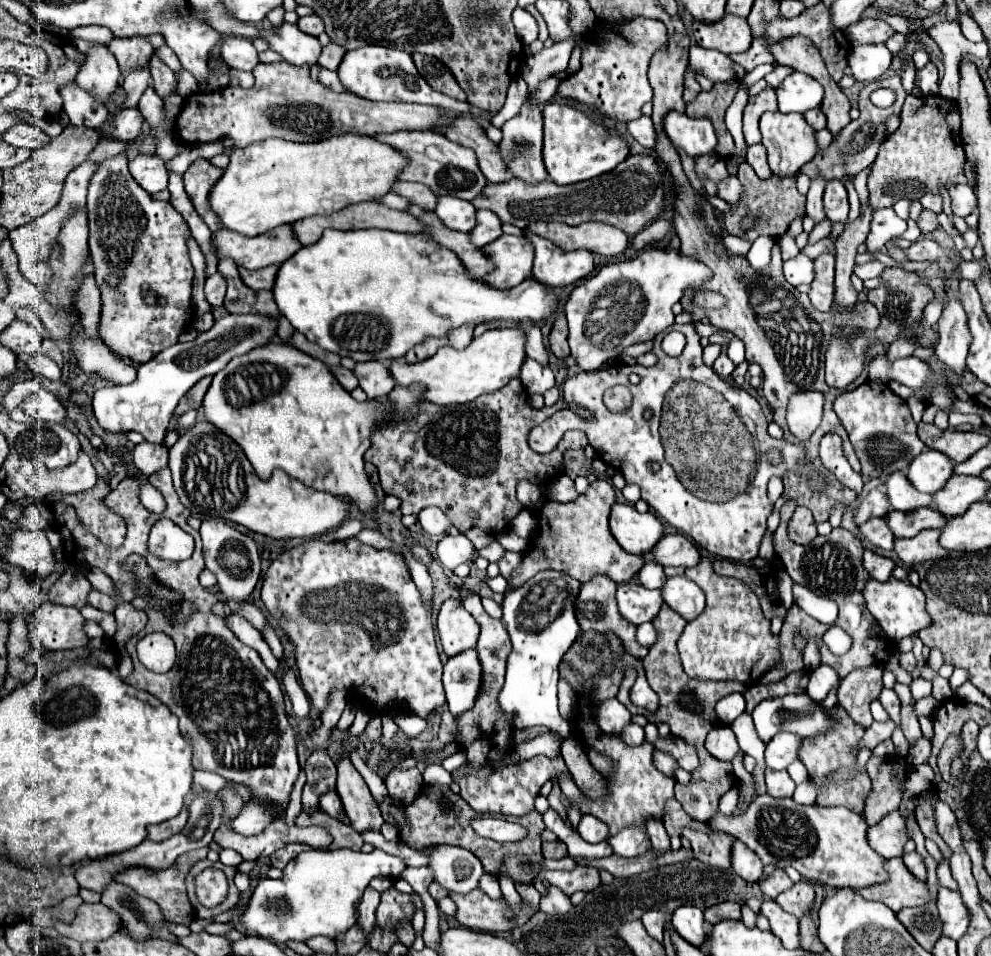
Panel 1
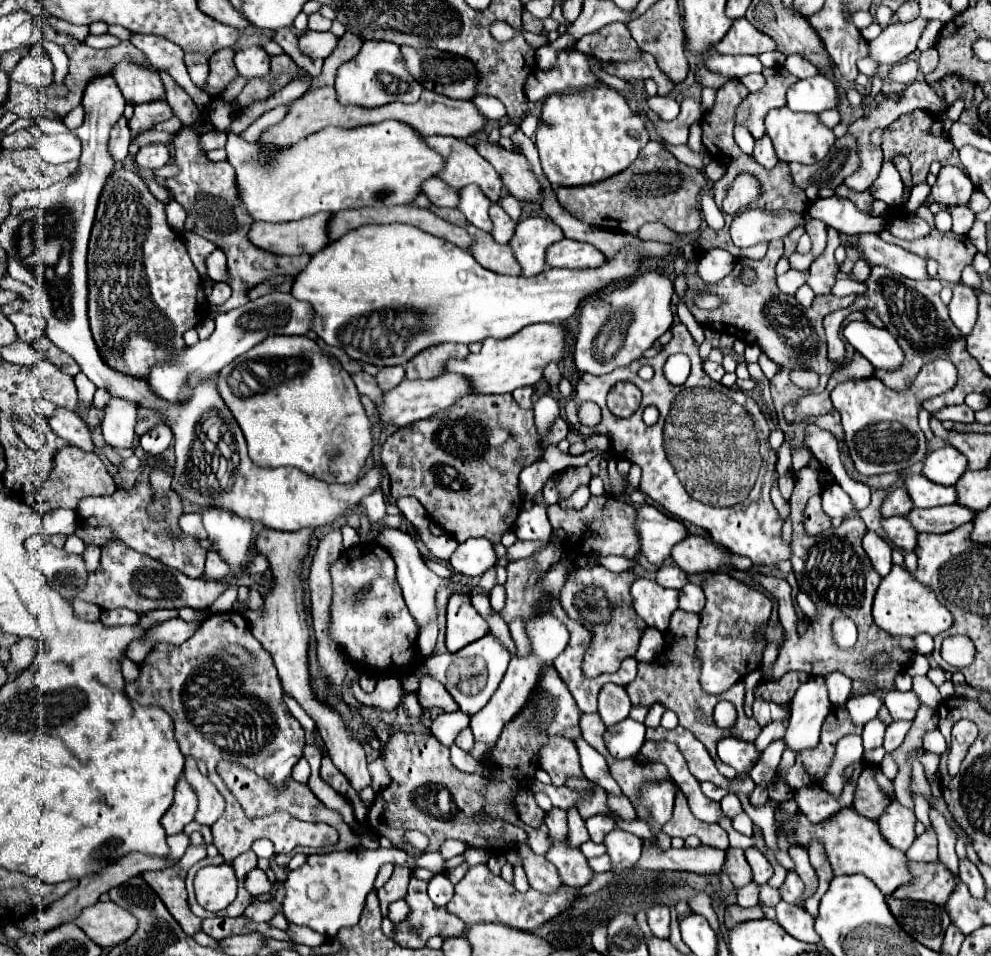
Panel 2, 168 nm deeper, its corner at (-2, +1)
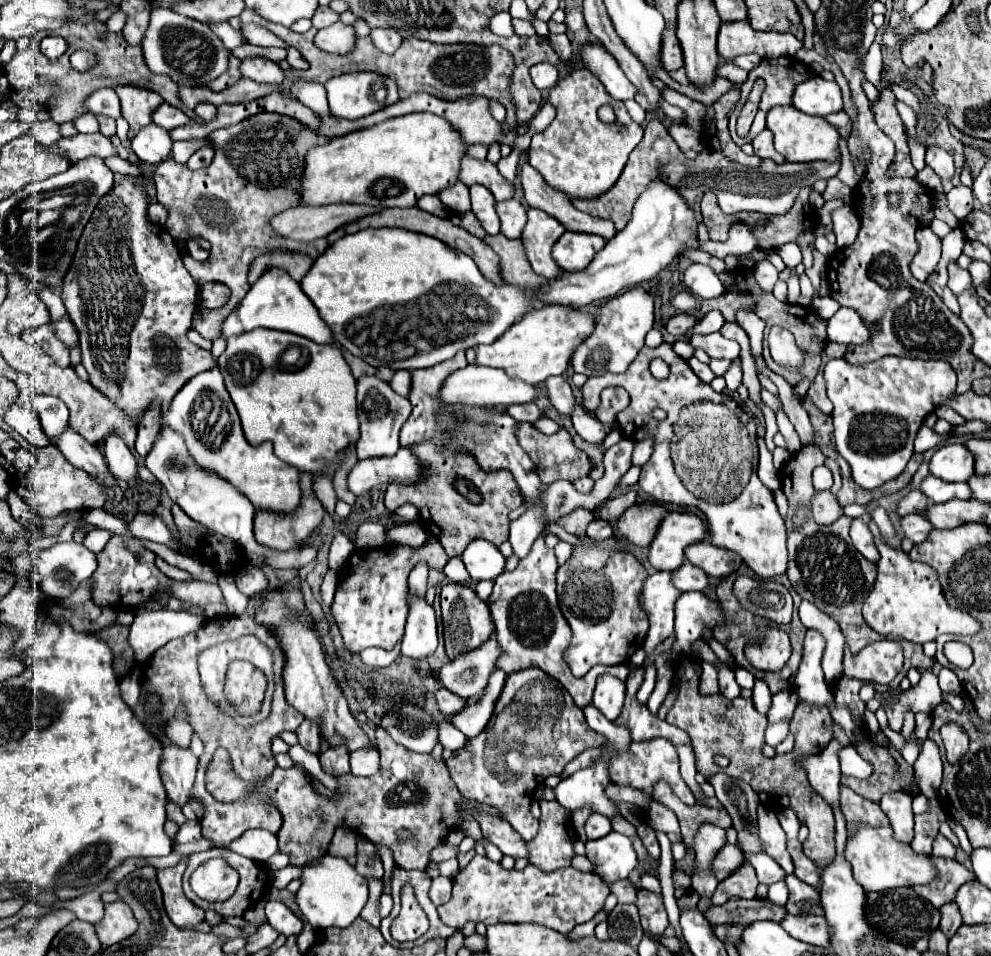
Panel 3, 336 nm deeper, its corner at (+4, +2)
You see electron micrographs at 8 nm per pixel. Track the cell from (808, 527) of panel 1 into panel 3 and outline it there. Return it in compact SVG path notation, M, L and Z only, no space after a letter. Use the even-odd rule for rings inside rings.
M830 491L814 493L814 497L812 497L812 517L820 525L830 525L836 519L840 519L842 517L842 505L838 503L836 495L832 495Z

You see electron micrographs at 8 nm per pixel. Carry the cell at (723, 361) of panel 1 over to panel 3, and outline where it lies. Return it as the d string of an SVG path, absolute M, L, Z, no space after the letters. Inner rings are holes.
M692 357L690 361L688 361L688 365L692 367L692 371L704 381L704 383L710 383L712 379L714 379L714 373L712 373L712 369L708 367L708 365L704 365L704 363L700 363L696 357Z

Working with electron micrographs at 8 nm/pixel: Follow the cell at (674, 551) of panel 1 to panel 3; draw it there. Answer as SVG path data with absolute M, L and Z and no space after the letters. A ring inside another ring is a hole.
M708 541L694 543L686 549L686 559L696 567L704 569L710 577L728 577L730 573L738 571L742 565L742 557L734 551L714 547Z

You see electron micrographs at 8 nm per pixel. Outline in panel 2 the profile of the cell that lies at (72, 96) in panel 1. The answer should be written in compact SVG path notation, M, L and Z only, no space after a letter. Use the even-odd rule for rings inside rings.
M82 106L72 108L72 110L66 114L66 118L64 118L64 124L66 124L70 130L72 130L72 128L78 128L82 122L84 122L84 108L82 108Z

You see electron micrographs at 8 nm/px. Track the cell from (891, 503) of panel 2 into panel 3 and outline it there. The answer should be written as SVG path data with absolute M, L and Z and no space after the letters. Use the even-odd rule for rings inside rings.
M910 491L900 503L898 503L898 513L902 517L910 515L910 513L926 513L926 509L930 507L930 499L926 499L926 495L922 491Z

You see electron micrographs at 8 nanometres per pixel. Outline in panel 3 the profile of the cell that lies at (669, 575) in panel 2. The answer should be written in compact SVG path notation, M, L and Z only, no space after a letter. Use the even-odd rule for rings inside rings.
M686 561L680 569L672 571L672 577L674 577L674 587L678 587L680 591L704 591L710 583L708 575L690 561Z

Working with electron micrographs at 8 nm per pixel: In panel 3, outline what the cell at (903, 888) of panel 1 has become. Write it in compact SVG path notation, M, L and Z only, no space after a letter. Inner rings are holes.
M936 857L934 859L936 867L938 867L938 877L928 883L928 885L922 885L922 887L914 887L914 891L928 899L934 907L942 907L944 903L950 903L954 901L956 897L956 891L964 885L964 883L970 883L974 881L974 873L968 871L962 863L958 863L956 859L942 859L942 857Z

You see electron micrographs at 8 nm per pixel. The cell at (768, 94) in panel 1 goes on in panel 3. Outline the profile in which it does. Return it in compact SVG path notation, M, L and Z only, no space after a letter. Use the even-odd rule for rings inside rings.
M778 57L778 59L762 59L760 61L760 65L758 67L754 67L750 73L748 73L748 79L745 83L740 86L740 99L736 104L734 111L730 114L728 128L732 140L741 147L743 144L748 141L748 143L752 143L752 139L760 133L760 131L764 131L766 129L766 113L772 109L772 107L776 107L776 105L792 105L792 93L794 93L794 87L798 85L798 83L802 83L802 81L806 81L808 77L814 77L816 73L814 71L810 71L802 61L798 61L796 57ZM758 77L762 77L764 81L766 81L766 89L764 89L764 93L762 93L762 101L760 101L760 107L758 107L758 113L756 113L756 119L754 119L754 123L752 123L752 129L750 129L750 135L748 137L743 138L737 134L736 131L736 122L737 118L748 98L749 93L754 86L754 83Z

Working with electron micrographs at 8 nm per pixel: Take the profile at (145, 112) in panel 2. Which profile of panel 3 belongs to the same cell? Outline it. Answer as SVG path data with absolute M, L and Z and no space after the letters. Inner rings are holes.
M160 105L156 111L154 111L154 115L152 115L152 121L156 123L156 125L162 125L164 129L176 129L176 127L182 127L182 125L188 125L188 123L192 123L190 121L190 117L186 117L180 109L176 109L176 107L172 107L172 105Z

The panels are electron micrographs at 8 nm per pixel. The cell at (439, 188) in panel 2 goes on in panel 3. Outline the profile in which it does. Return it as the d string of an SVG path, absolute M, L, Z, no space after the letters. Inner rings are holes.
M462 181L452 185L450 189L444 189L442 193L438 193L438 197L448 209L458 211L458 213L464 213L464 211L468 211L472 207L470 205L470 191Z

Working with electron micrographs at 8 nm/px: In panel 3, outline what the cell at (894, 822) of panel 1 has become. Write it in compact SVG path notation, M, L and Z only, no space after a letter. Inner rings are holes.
M886 793L880 801L882 811L888 815L894 829L894 837L902 843L914 839L914 813L912 813L912 795L908 793Z

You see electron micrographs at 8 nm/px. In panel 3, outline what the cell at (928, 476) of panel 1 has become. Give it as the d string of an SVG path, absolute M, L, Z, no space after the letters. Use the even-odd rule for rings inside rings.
M962 443L944 445L934 453L930 473L944 481L968 481L974 475L974 457Z

